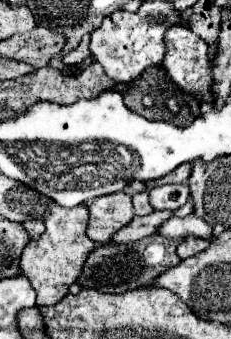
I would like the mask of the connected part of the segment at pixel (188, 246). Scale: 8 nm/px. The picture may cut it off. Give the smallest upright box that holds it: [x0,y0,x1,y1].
[178,237,210,259]

